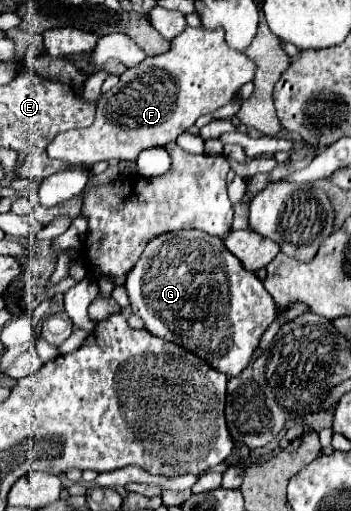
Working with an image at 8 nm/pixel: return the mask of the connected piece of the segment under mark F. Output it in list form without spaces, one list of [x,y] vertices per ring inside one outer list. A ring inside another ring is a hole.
[[[187,27],[181,35],[177,35],[171,41],[169,51],[155,55],[153,61],[149,61],[147,57],[139,65],[129,67],[119,77],[119,83],[111,91],[99,97],[95,123],[85,129],[73,129],[73,131],[59,133],[47,145],[47,155],[59,161],[67,161],[67,163],[85,163],[87,167],[91,167],[97,161],[109,161],[109,159],[137,161],[141,151],[175,141],[183,131],[187,131],[197,121],[197,117],[215,113],[219,107],[227,105],[245,83],[253,81],[255,69],[257,69],[255,63],[249,57],[245,57],[245,53],[227,47],[223,29],[207,31],[205,27],[199,27],[199,29]]]

